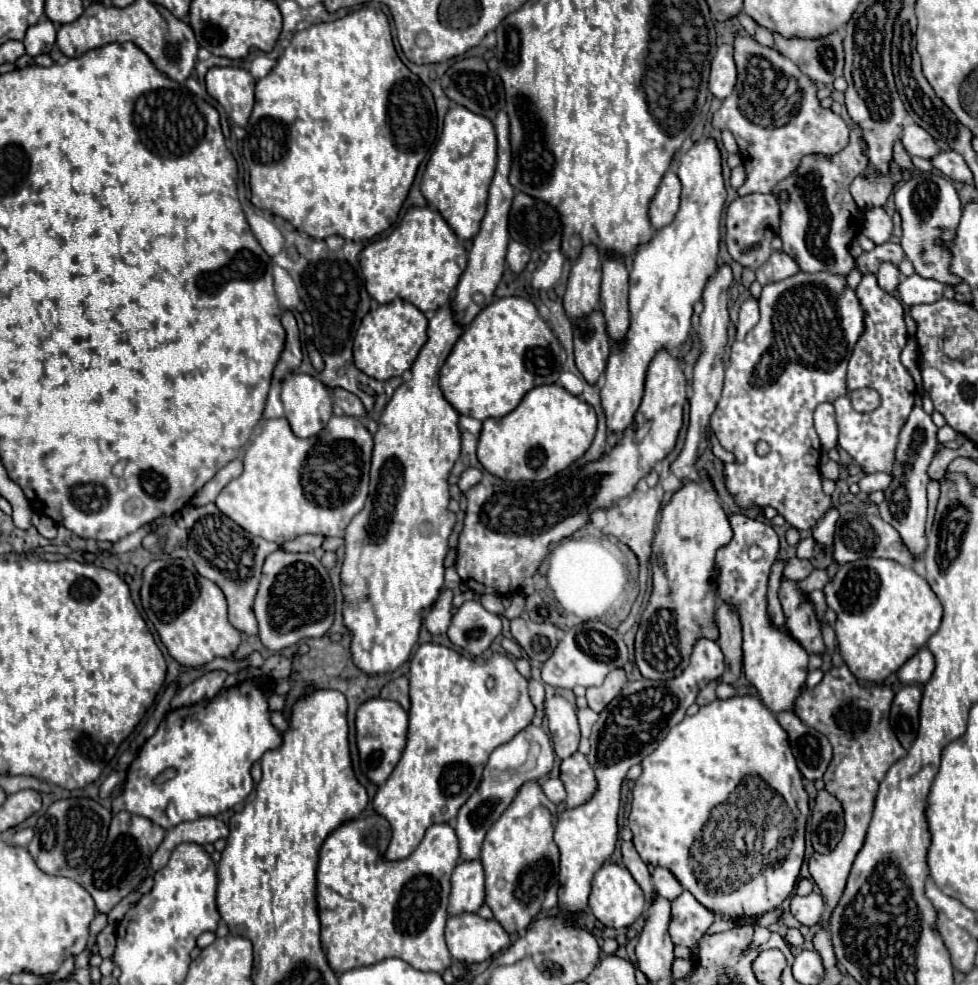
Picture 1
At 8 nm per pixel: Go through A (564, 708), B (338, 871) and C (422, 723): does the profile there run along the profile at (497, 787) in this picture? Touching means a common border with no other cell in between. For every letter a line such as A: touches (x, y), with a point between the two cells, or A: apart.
A: touches (551, 742)
B: touches (457, 840)
C: touches (484, 767)

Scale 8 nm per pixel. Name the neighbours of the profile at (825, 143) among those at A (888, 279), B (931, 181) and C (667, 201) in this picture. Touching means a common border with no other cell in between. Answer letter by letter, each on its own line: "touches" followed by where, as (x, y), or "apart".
A: apart
B: apart
C: apart

